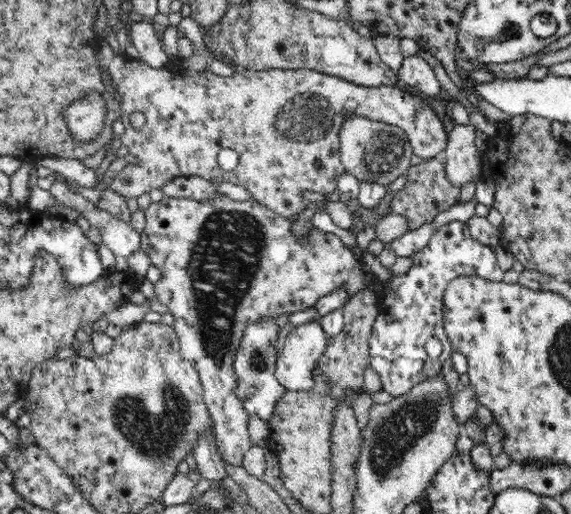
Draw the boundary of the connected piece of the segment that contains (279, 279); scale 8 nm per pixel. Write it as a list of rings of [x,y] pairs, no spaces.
[[[220,192],[213,200],[205,202],[164,195],[161,202],[149,205],[145,217],[141,249],[148,254],[152,266],[161,271],[161,280],[154,285],[159,303],[166,305],[174,316],[181,356],[194,362],[198,370],[204,402],[216,425],[217,450],[224,462],[241,466],[245,453],[253,446],[248,434],[250,416],[238,398],[240,377],[233,368],[245,329],[254,322],[306,311],[337,289],[346,292],[347,300],[359,291],[375,290],[378,286],[376,276],[361,261],[362,257],[346,247],[338,235],[314,227],[296,234],[290,218],[274,213],[254,199],[233,201]]]

